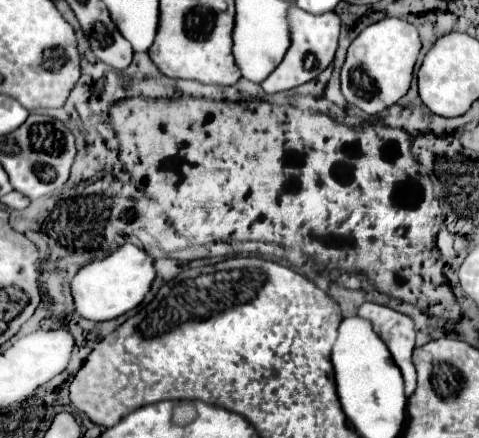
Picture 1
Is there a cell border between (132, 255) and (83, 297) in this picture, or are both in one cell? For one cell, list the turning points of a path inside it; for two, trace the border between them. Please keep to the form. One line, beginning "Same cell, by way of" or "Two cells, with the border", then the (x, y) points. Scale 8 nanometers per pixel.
Same cell, by way of (107, 276)

